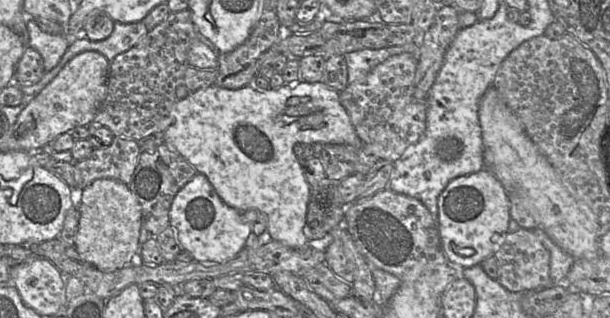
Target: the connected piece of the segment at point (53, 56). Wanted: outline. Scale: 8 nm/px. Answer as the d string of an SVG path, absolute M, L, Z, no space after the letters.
M27 17L27 44L39 52L43 58L44 68L53 69L69 46L67 34L49 34L41 30L37 22Z

